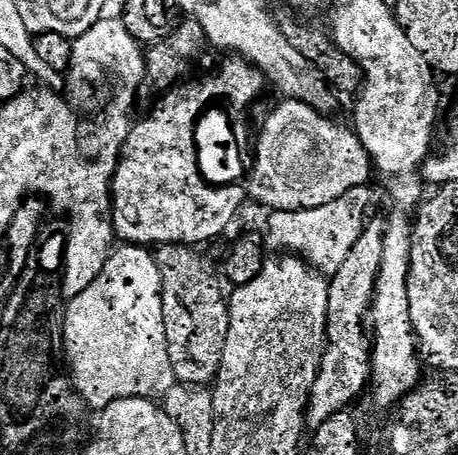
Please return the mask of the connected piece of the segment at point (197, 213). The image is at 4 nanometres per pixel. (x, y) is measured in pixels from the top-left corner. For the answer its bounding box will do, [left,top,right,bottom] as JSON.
[112,78,246,249]

